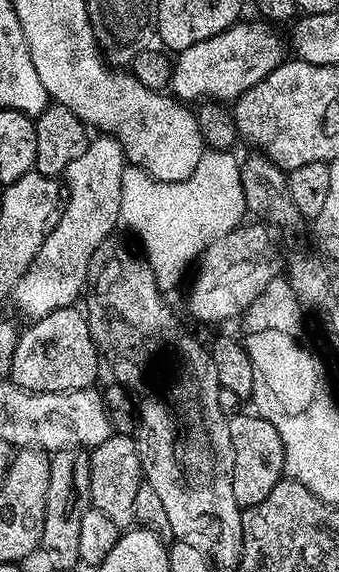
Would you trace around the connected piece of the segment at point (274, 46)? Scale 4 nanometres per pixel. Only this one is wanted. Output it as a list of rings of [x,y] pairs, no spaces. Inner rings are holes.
[[[260,18],[252,19],[242,19],[240,22],[232,24],[227,30],[223,30],[203,42],[195,42],[195,46],[187,46],[187,50],[176,53],[175,59],[172,61],[173,76],[169,79],[172,95],[182,102],[193,102],[189,100],[235,102],[243,93],[251,90],[251,86],[255,86],[255,82],[267,78],[267,74],[271,74],[271,70],[284,64],[287,59],[286,41],[284,39],[281,41],[273,33],[275,28],[272,23]]]

